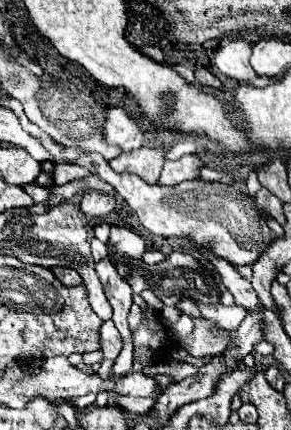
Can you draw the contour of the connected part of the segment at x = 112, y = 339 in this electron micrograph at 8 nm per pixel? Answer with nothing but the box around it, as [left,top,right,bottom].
[99,320,123,360]

